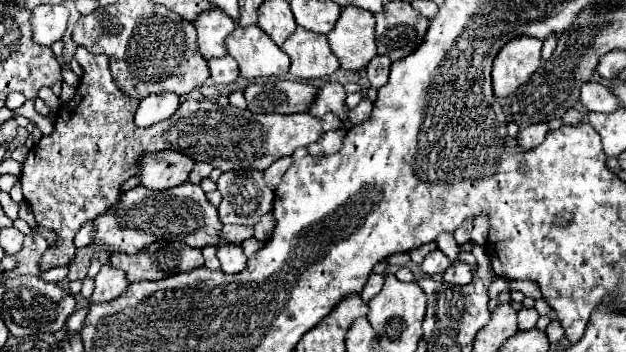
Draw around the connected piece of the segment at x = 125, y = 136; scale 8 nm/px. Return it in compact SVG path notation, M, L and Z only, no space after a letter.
M84 47L76 49L76 61L80 63L84 75L80 79L80 85L76 87L76 93L70 101L62 103L56 119L54 119L54 131L40 139L36 147L30 149L24 165L22 165L22 191L24 199L30 205L30 209L36 215L38 225L50 229L56 233L56 243L48 247L48 251L40 257L38 267L42 271L68 265L76 257L74 247L74 235L82 225L92 221L96 215L106 213L118 199L124 181L134 177L138 173L138 163L142 155L146 153L158 153L164 149L172 149L178 153L184 153L192 157L194 161L204 161L214 165L220 171L230 169L268 169L276 159L292 155L298 147L308 147L310 143L318 141L326 131L336 131L342 127L342 119L336 113L326 113L324 117L314 117L310 113L294 113L294 115L254 115L248 109L236 109L232 105L218 107L210 101L196 101L186 99L174 113L174 117L168 117L166 121L160 121L152 127L136 127L134 125L134 113L138 109L139 100L124 95L116 83L112 81L108 61L102 55L90 55Z

